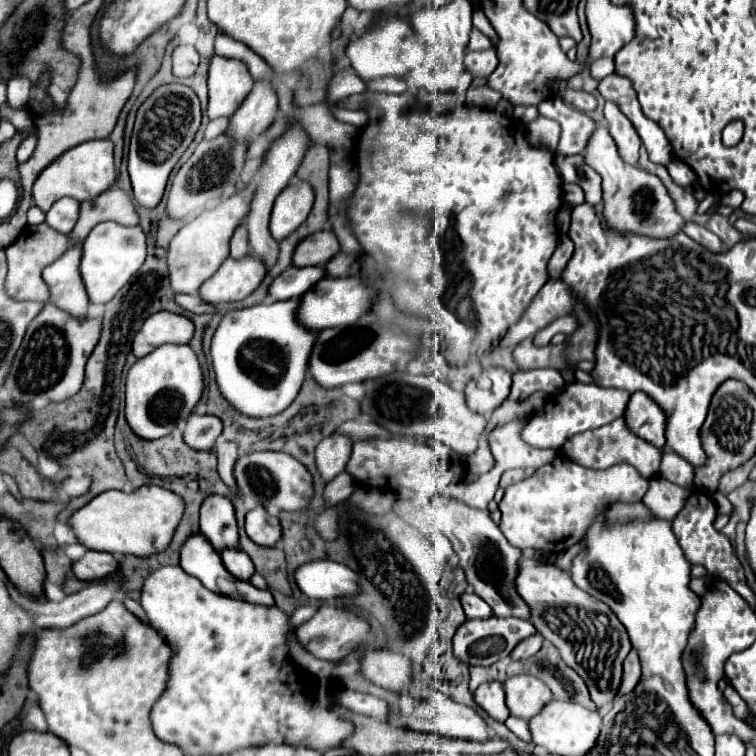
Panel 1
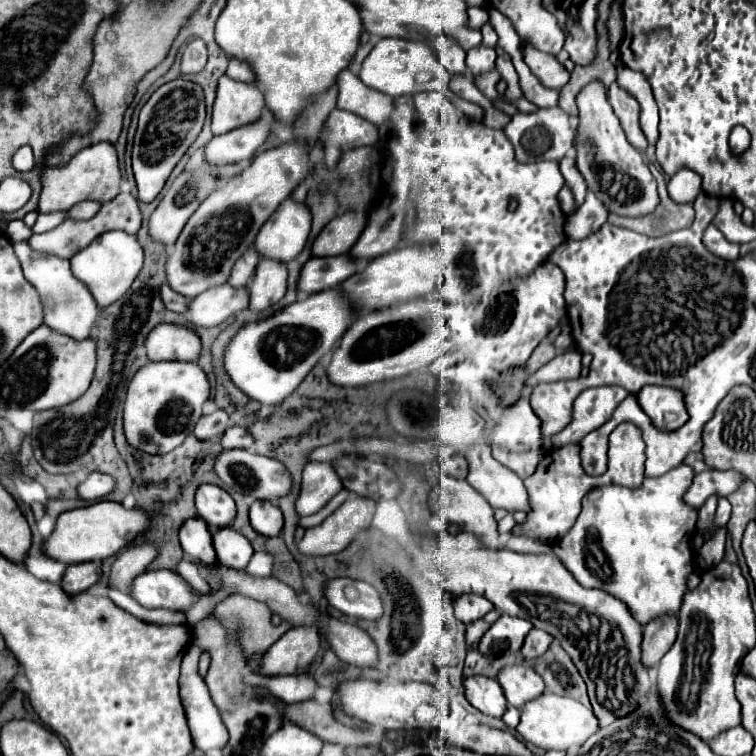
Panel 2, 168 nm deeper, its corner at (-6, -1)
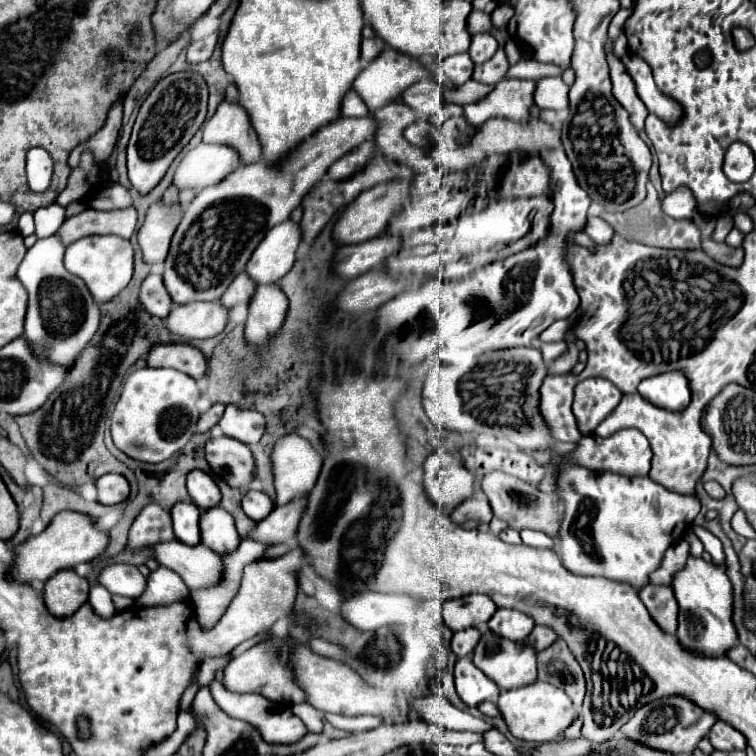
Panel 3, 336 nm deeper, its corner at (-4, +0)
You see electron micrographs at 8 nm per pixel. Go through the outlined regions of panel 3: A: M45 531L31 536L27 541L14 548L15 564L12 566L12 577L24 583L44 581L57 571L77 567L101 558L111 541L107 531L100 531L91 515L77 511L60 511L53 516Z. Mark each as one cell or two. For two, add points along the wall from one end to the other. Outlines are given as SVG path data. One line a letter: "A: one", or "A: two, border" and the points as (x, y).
A: one

